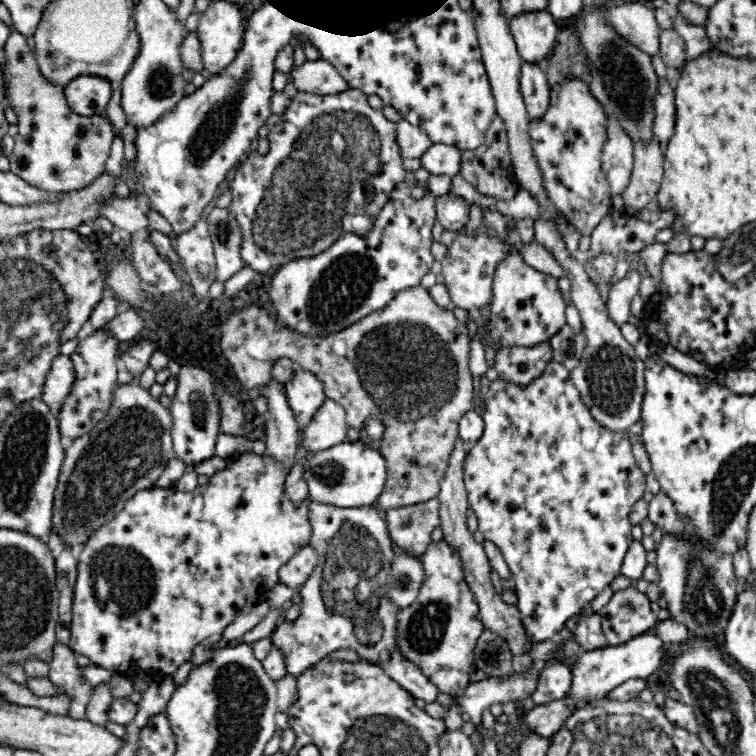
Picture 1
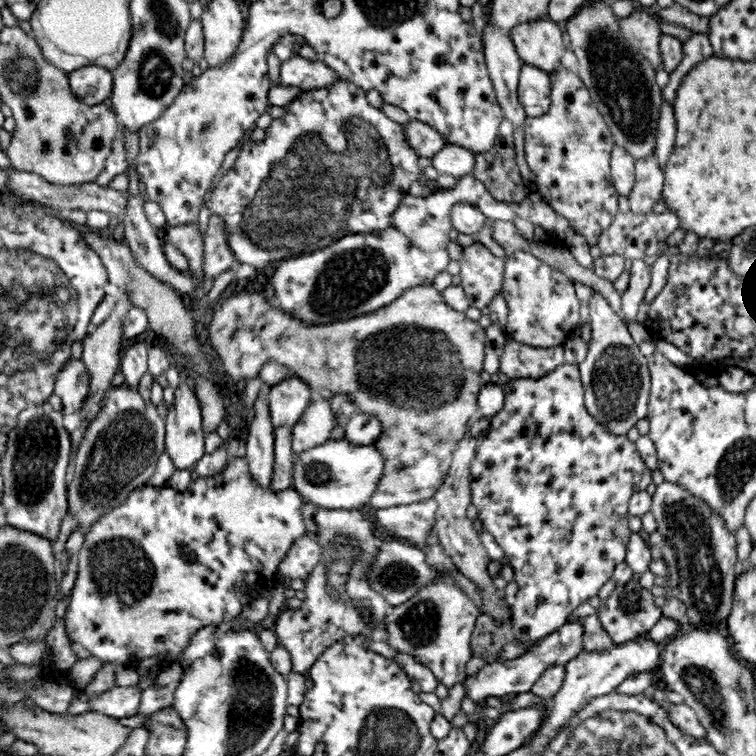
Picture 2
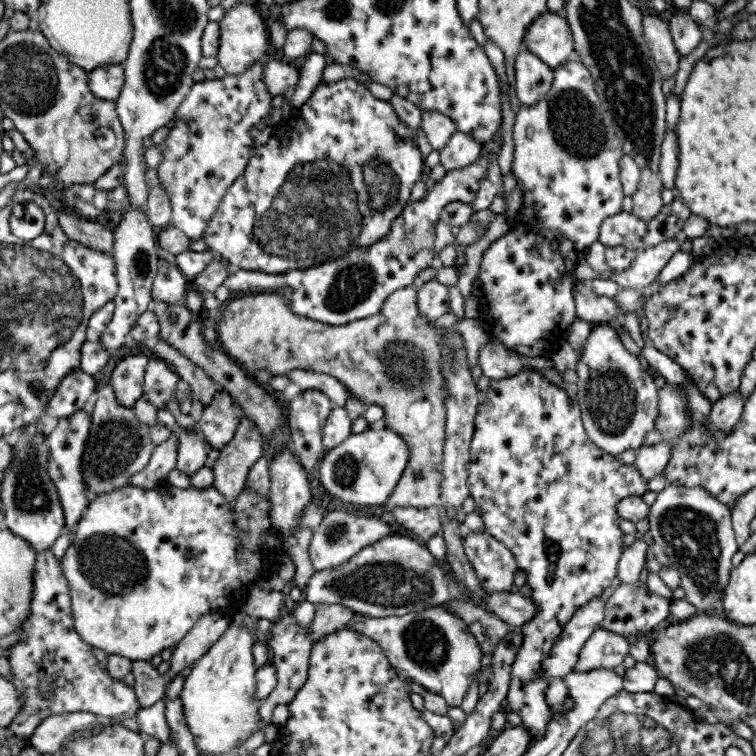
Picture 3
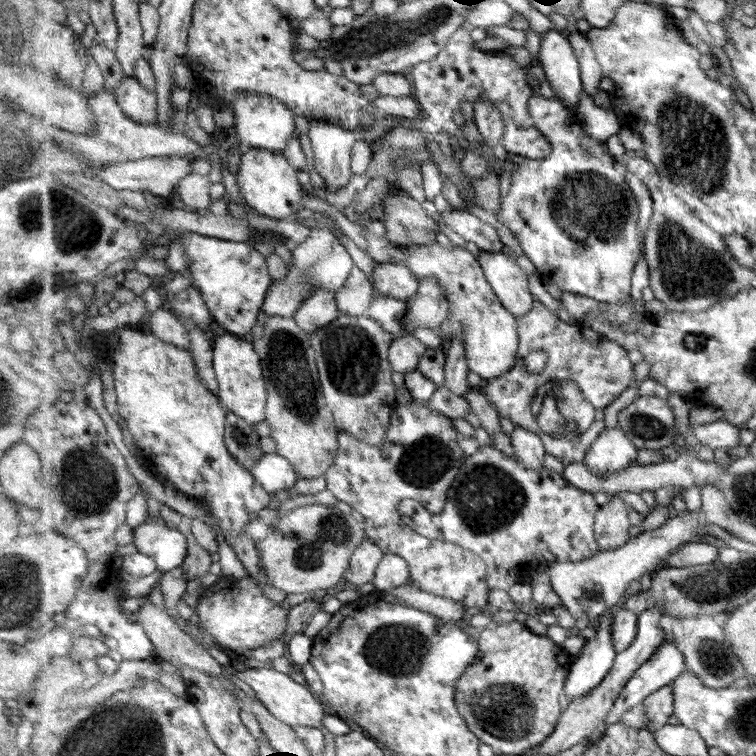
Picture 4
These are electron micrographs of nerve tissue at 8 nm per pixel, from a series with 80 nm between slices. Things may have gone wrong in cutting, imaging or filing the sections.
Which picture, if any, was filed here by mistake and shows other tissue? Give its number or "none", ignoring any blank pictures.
4

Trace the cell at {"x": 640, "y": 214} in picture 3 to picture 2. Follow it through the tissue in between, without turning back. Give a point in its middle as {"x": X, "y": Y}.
{"x": 646, "y": 190}

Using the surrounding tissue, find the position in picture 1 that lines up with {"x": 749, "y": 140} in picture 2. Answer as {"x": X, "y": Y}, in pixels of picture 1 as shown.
{"x": 752, "y": 134}

